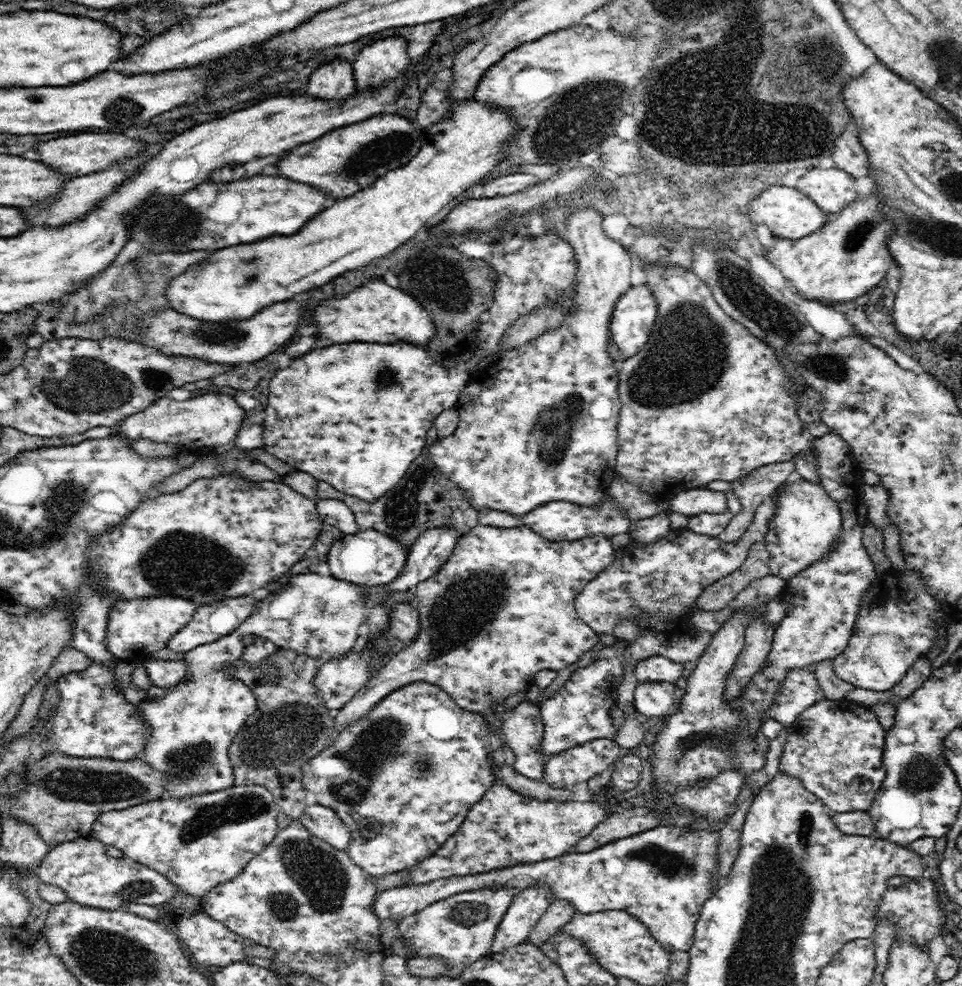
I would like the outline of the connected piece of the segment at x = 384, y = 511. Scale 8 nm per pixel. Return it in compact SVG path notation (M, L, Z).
M433 425L427 433L425 448L421 456L416 458L406 474L392 488L374 503L366 502L338 493L330 484L318 481L316 497L318 499L342 500L355 514L356 522L359 526L366 526L368 529L376 529L402 543L406 547L406 552L412 548L414 541L429 528L441 526L456 527L458 531L470 532L478 523L478 509L470 506L470 502L463 496L463 491L450 479L440 475L440 471L435 469L434 462L429 456L430 448L438 441L437 429Z

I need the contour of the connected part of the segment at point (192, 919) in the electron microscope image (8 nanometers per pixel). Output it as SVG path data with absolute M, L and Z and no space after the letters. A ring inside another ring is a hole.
M201 910L193 915L180 915L174 923L174 928L178 938L190 950L192 958L202 966L207 966L211 969L226 967L245 960L244 950L255 946L254 942L231 932L225 924L213 920Z

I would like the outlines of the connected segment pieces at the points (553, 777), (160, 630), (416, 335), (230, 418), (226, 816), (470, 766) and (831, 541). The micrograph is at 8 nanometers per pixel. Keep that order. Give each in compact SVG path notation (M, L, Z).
M598 738L551 755L545 760L544 780L552 787L576 789L604 772L622 756L622 747L611 738Z
M144 596L134 600L115 600L109 614L106 647L119 660L141 663L167 646L168 640L188 624L197 603L181 596Z
M382 280L366 282L366 286L360 286L352 294L344 298L332 298L328 302L322 302L312 312L314 324L320 328L318 338L320 340L332 340L332 342L378 342L378 344L390 344L390 342L407 342L423 346L429 354L437 356L437 353L428 347L428 342L434 338L436 327L430 320L428 312L406 292L398 288L390 288Z
M207 393L190 397L183 401L162 397L152 406L128 416L122 424L115 428L120 437L135 443L139 439L148 439L157 443L177 446L181 453L202 457L222 459L223 470L234 472L236 476L248 480L278 481L278 474L266 464L253 462L245 456L245 452L235 445L235 439L246 418L246 411L240 407L233 396L228 394Z
M261 784L206 792L198 796L164 796L122 810L104 812L89 836L122 850L124 856L163 874L185 894L202 898L211 888L232 880L266 848L276 834L277 804Z
M418 681L391 692L366 716L343 728L338 736L333 739L333 742L330 742L322 752L304 763L301 768L303 787L311 790L316 796L317 802L322 806L336 811L338 817L350 829L350 842L346 852L354 863L362 868L367 875L372 877L386 876L402 869L414 868L416 863L432 856L442 846L442 843L460 828L470 808L476 802L482 800L482 796L495 784L495 777L492 774L490 765L488 765L488 756L496 748L500 748L503 743L504 740L496 736L496 733L492 731L492 727L484 720L483 713L460 708L451 696L439 686L426 681Z
M798 475L786 480L786 486L771 496L776 504L764 542L769 552L769 572L788 580L830 554L842 530L840 507L822 485Z

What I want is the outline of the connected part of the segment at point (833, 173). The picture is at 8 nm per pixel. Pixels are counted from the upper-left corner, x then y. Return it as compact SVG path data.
M836 166L827 169L810 168L805 175L797 180L796 187L806 193L826 214L841 211L858 196L853 176Z

